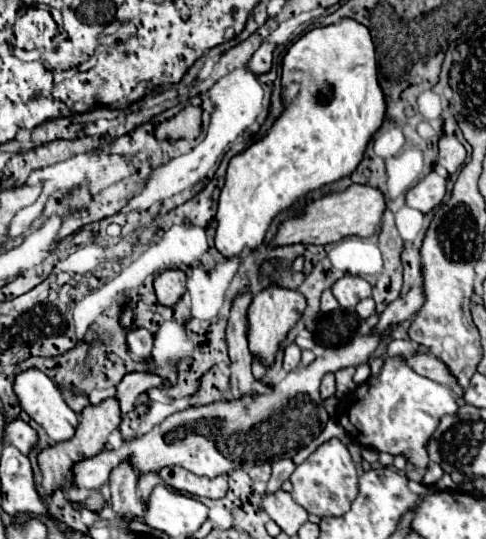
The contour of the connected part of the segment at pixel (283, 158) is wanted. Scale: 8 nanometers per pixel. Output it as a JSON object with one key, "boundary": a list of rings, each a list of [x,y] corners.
{"boundary":[[[341,19],[335,25],[311,29],[299,41],[295,41],[283,59],[281,83],[283,95],[289,99],[283,115],[261,141],[235,155],[227,169],[225,185],[219,197],[219,209],[215,215],[215,247],[225,259],[239,257],[245,249],[255,251],[259,245],[263,245],[273,217],[289,209],[305,193],[317,191],[323,185],[351,175],[361,163],[369,139],[385,119],[385,97],[377,81],[375,45],[369,29],[353,19]]]}

